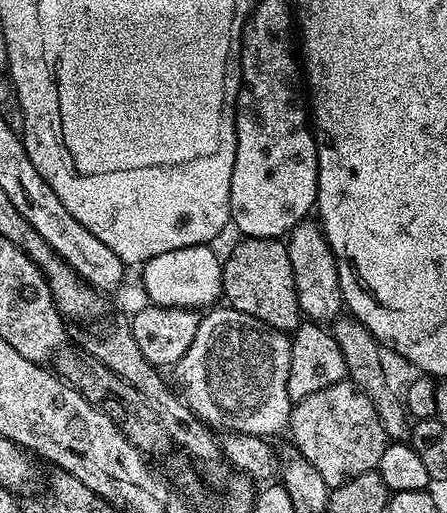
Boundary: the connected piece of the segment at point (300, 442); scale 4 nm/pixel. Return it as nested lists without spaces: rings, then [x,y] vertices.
[[[348,379],[333,384],[332,387],[316,391],[315,394],[308,395],[307,399],[295,402],[290,413],[289,433],[291,444],[294,444],[300,453],[308,459],[312,467],[320,472],[326,485],[330,488],[340,486],[341,483],[346,483],[357,475],[373,472],[388,444],[386,432],[383,429],[383,424],[380,423],[372,401],[362,393],[354,382]]]

